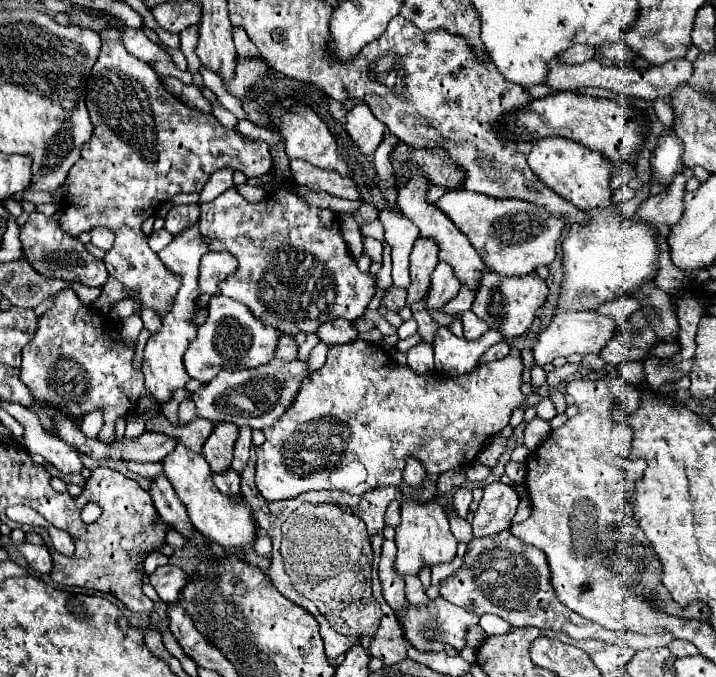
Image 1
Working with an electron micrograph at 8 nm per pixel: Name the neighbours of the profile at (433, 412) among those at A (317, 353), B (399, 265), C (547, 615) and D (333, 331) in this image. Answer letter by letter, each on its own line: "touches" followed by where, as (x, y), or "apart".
A: touches (321, 362)
B: apart
C: apart
D: touches (344, 343)

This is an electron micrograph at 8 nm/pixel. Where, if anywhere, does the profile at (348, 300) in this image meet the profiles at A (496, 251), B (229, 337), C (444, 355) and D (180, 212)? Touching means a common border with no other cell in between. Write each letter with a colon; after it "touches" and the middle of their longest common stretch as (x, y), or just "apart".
A: apart
B: touches (250, 311)
C: apart
D: touches (199, 213)

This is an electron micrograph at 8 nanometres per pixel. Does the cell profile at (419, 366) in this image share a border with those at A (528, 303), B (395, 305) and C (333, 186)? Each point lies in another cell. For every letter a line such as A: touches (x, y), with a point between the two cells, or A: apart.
A: apart
B: apart
C: apart

